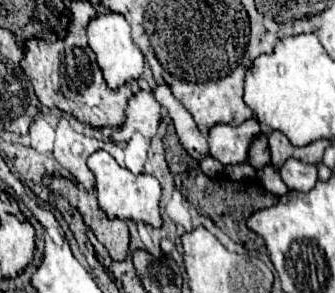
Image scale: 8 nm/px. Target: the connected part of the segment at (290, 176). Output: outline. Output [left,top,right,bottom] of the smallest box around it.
[280,158,318,192]

